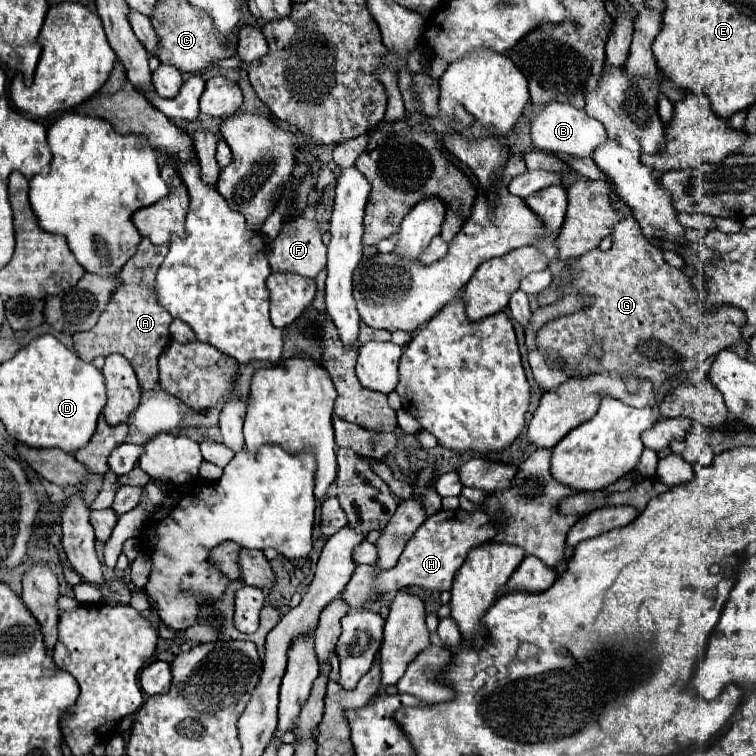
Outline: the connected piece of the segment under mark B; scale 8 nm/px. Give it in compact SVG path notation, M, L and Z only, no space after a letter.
M545 103L543 111L531 121L531 139L537 149L547 153L567 153L573 157L589 157L601 143L605 143L607 133L603 123L591 119L585 111L575 109L571 103Z

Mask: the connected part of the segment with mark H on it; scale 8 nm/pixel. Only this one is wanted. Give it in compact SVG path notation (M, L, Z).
M461 509L455 511L439 511L425 519L425 523L413 533L413 537L405 543L403 553L395 567L391 569L377 569L371 565L359 565L353 573L351 583L341 591L343 603L355 611L361 609L367 599L383 597L385 593L395 593L403 587L421 587L427 591L449 591L453 585L453 579L461 565L465 563L467 553L489 541L497 533L495 521L487 521L487 515L481 513L465 513Z

